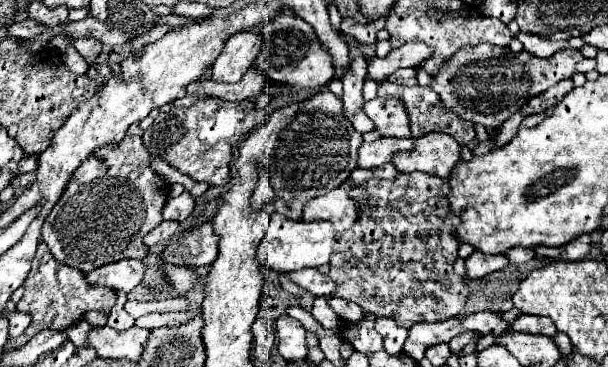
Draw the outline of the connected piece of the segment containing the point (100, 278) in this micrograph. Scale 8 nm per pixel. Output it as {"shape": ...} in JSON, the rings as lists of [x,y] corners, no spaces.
{"shape":[[[123,259],[97,267],[85,275],[85,281],[95,287],[109,287],[113,291],[131,291],[143,279],[143,263],[139,259]]]}

